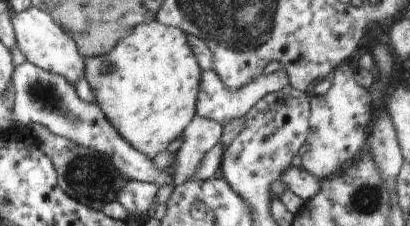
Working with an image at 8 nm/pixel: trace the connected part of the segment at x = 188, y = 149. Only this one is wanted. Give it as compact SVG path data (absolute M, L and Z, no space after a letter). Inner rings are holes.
M197 115L189 122L180 135L181 147L174 154L174 165L170 168L174 187L189 180L205 153L220 143L222 126L218 121Z

